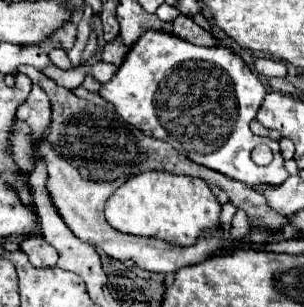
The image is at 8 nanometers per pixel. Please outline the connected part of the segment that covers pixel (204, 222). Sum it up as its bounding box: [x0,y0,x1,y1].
[106,171,220,245]

